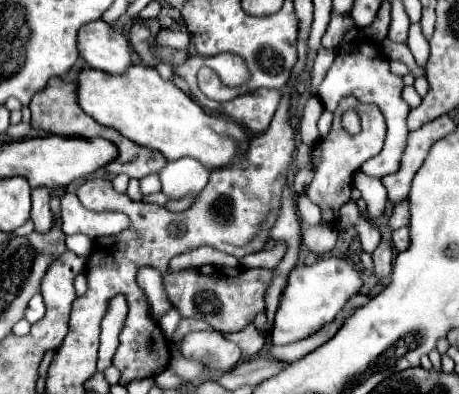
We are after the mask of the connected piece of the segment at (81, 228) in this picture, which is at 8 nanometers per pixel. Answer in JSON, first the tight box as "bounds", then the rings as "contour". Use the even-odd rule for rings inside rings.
{"bounds":[61,193,129,239],"contour":[[[67,193],[65,197],[61,197],[61,219],[65,235],[83,233],[91,239],[117,235],[129,227],[127,215],[89,211],[79,203],[75,193]]]}

